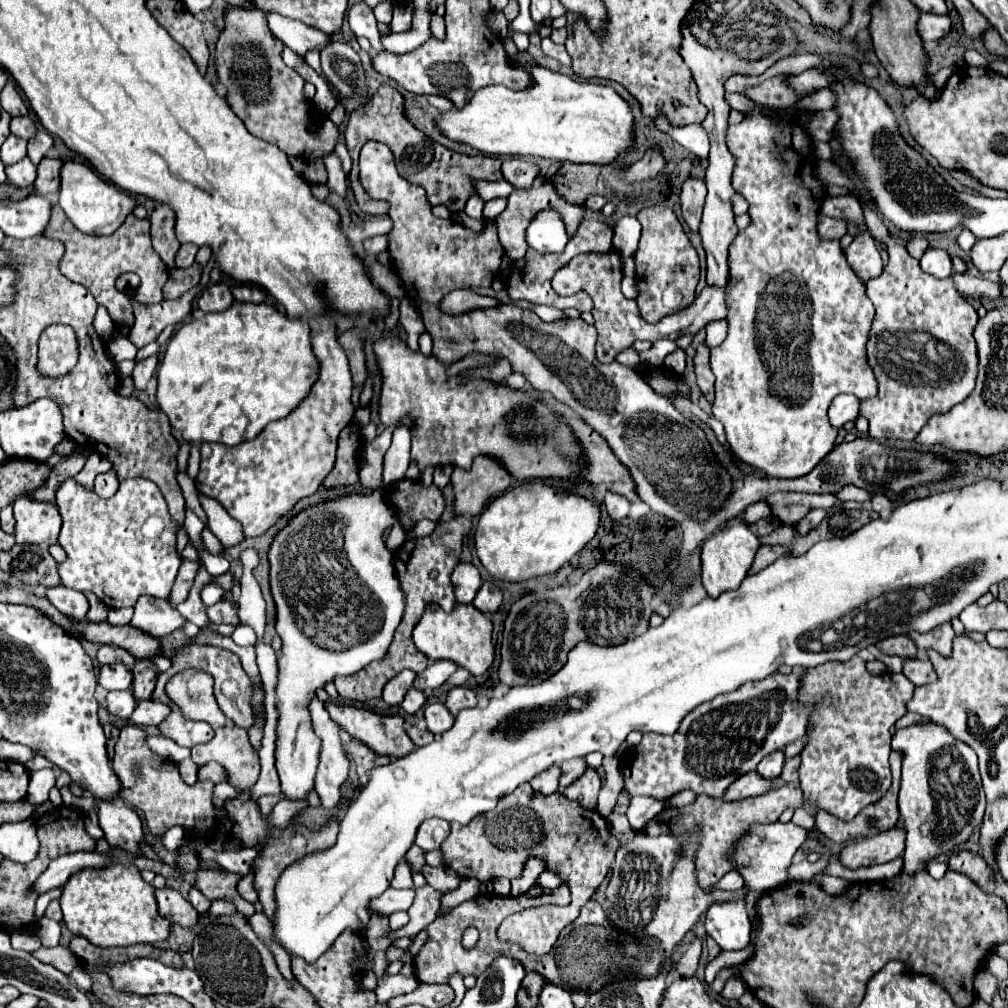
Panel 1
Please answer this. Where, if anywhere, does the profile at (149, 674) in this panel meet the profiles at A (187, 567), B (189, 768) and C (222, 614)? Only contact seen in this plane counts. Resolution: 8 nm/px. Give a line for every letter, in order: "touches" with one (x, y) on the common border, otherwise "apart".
A: apart
B: apart
C: apart

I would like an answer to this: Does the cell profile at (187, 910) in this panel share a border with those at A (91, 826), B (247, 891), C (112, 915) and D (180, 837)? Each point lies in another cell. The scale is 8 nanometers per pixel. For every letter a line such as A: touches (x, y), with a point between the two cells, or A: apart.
A: apart
B: apart
C: touches (158, 910)
D: apart

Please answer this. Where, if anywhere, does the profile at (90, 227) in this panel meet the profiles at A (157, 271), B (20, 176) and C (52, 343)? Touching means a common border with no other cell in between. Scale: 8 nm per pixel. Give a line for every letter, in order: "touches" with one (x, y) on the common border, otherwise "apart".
A: touches (84, 232)
B: apart
C: apart

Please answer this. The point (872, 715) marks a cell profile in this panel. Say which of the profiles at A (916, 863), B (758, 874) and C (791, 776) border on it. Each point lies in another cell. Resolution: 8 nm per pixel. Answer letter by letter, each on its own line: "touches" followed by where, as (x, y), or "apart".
A: touches (890, 743)
B: touches (801, 826)
C: touches (797, 770)

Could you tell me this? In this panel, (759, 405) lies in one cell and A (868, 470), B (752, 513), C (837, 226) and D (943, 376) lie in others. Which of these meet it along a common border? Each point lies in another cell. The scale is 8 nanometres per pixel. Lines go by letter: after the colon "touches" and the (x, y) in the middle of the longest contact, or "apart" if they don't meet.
A: touches (800, 476)
B: apart
C: touches (817, 231)
D: touches (865, 345)

